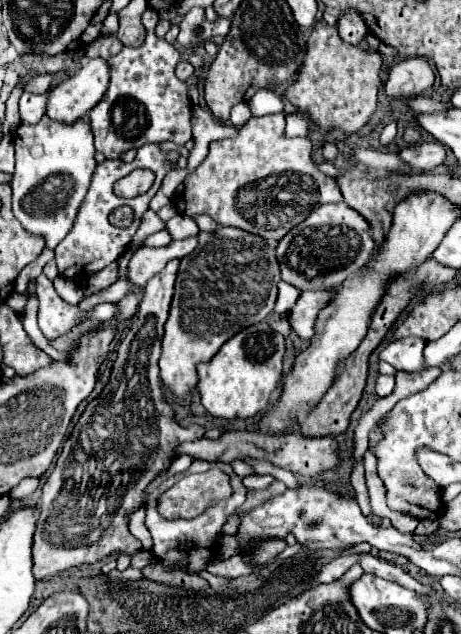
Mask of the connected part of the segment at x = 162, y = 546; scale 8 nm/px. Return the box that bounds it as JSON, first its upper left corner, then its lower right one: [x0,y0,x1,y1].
[146,460,246,574]

